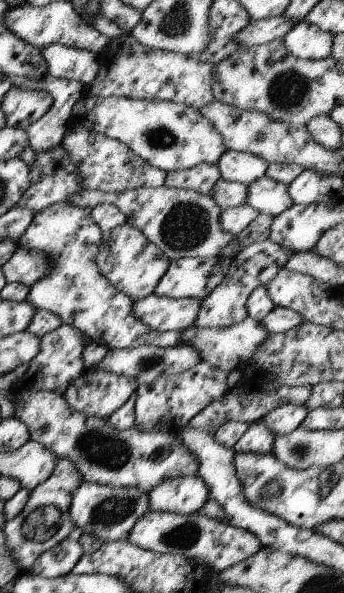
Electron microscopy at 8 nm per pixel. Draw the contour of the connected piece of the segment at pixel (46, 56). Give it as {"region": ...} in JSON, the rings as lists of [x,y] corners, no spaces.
{"region":[[[58,43],[40,49],[49,78],[66,78],[80,82],[86,87],[92,82],[99,69],[98,59],[87,47],[77,49]]]}

